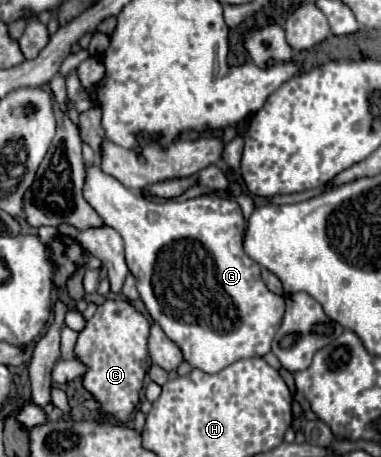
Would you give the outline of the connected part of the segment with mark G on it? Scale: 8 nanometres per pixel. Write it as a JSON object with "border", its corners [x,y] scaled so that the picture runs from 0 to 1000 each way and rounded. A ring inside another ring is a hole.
{"border":[[[255,359],[228,372],[218,420],[223,438],[265,473],[265,481],[323,521],[333,582],[360,613],[360,639],[381,665],[381,678],[402,705],[423,713],[433,735],[475,761],[486,788],[507,805],[564,818],[601,801],[601,792],[627,783],[690,783],[711,766],[717,735],[748,687],[748,656],[690,621],[680,578],[643,556],[643,481],[617,438],[522,429],[507,438],[396,442],[360,429],[360,420],[333,416],[302,389],[265,381]]]}

